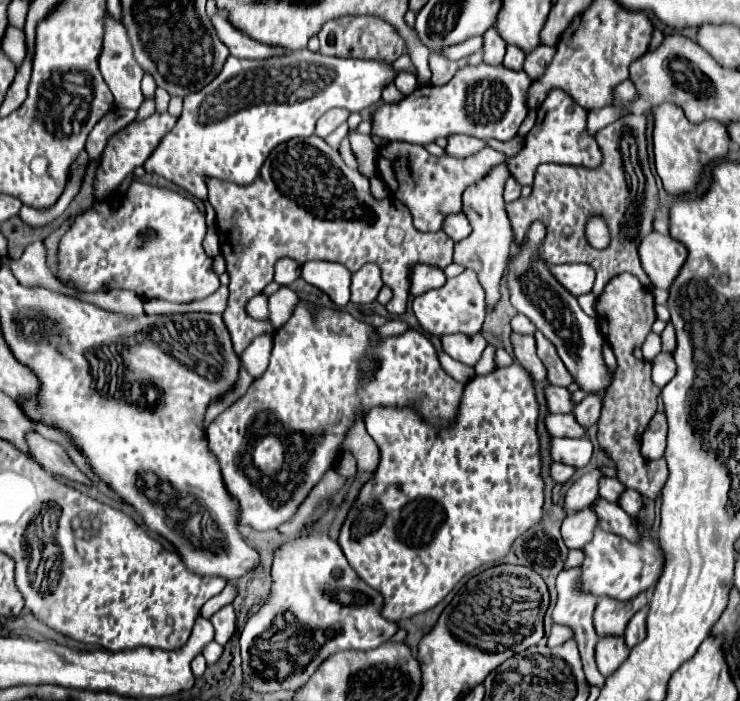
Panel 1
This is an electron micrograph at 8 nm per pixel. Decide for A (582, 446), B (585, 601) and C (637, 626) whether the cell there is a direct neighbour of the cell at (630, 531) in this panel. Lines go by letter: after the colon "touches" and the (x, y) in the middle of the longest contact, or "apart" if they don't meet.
A: apart
B: apart
C: apart

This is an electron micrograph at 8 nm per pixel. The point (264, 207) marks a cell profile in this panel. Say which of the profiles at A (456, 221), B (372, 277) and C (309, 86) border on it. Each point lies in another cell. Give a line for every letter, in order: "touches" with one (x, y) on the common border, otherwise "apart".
A: touches (448, 236)
B: touches (377, 266)
C: touches (269, 154)

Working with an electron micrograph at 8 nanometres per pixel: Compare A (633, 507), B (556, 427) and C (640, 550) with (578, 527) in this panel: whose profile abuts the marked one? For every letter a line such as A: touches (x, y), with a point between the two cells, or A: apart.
A: apart
B: apart
C: touches (592, 537)

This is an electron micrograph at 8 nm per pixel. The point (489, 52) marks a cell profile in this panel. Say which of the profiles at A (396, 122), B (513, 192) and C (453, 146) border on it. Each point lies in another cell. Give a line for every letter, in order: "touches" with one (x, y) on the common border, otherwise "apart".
A: touches (490, 64)
B: apart
C: apart

